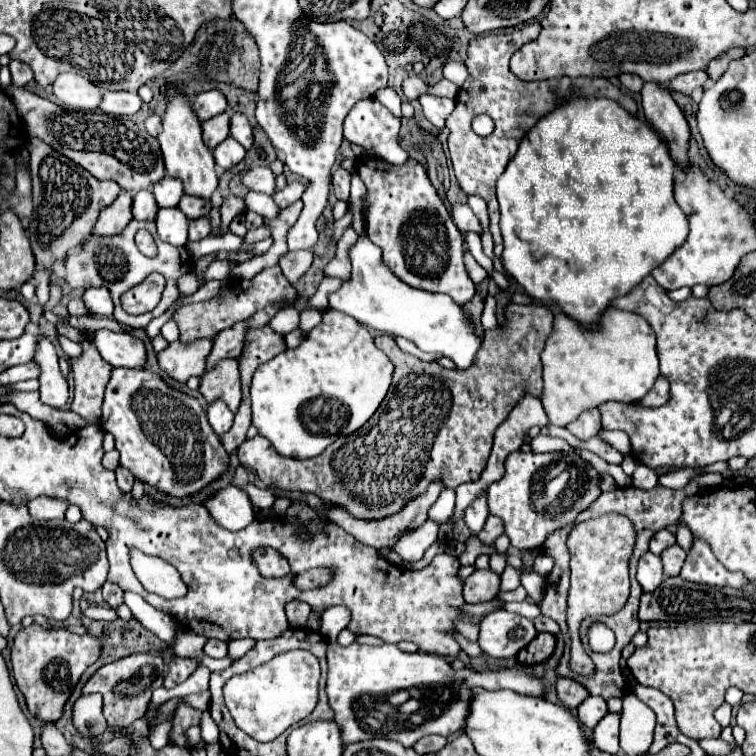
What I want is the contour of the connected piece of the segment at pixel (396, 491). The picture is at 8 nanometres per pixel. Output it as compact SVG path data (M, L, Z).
M510 303L506 309L506 321L506 327L486 331L482 347L476 353L472 367L466 371L448 371L438 363L424 363L418 357L404 353L392 335L374 337L376 347L382 349L394 363L394 379L384 403L364 427L348 437L336 439L324 453L304 461L278 455L268 439L256 435L238 447L240 463L252 467L264 485L274 485L282 491L314 493L324 501L340 505L350 515L360 519L382 519L394 515L400 511L400 507L404 507L404 503L408 503L408 499L420 495L420 491L424 491L424 487L428 487L436 475L444 479L444 487L452 489L456 489L460 483L478 481L490 457L496 427L508 417L524 393L540 395L542 391L540 353L544 349L546 337L552 331L554 313L542 305Z

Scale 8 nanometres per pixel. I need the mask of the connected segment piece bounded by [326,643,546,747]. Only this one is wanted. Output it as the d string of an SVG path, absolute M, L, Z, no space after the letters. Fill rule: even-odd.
M328 643L328 681L326 681L326 695L328 703L334 709L336 717L334 721L342 727L344 743L356 743L356 741L366 741L372 737L382 737L382 739L396 739L404 747L412 747L418 739L426 735L452 735L460 731L466 723L466 717L470 713L470 703L472 703L472 689L482 687L486 691L496 691L496 689L510 689L520 695L534 695L534 697L544 697L544 683L540 677L530 675L524 669L498 669L498 671L472 671L472 669L458 669L454 671L452 665L438 655L430 653L404 653L396 645L384 645L384 647L370 647L370 645L360 645L352 643L348 647L340 647L338 643ZM416 687L416 709L412 709L408 715L400 713L400 705L392 703L392 695L396 695L402 689L412 689Z

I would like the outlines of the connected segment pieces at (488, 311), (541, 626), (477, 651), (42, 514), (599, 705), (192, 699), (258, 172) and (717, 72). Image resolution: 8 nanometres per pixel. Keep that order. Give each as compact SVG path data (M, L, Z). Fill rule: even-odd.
M486 295L485 307L481 316L481 324L484 329L491 329L498 326L495 310L496 299L491 295Z
M538 615L538 617L534 619L534 625L536 625L536 631L538 631L538 633L542 633L542 631L548 631L548 633L556 635L556 633L560 631L558 623L556 623L554 619L546 617L546 615Z
M455 633L454 638L459 643L462 651L464 651L470 657L480 657L482 651L477 642L468 641L462 634Z
M46 496L36 497L28 503L30 515L34 519L64 519L69 504L64 500Z
M586 697L580 707L578 707L578 719L584 727L588 729L594 729L598 725L598 721L608 713L608 707L606 707L606 701L600 699L600 697Z
M207 690L204 692L191 694L186 696L184 701L190 706L200 709L201 711L208 710L211 701L211 693Z
M252 167L242 175L242 185L248 191L258 191L268 195L268 187L274 187L274 175L268 167Z
M736 47L736 49L730 49L730 51L722 53L720 57L716 57L716 59L712 59L712 61L710 61L710 65L708 65L706 73L710 75L710 79L712 79L712 81L718 81L718 79L720 79L720 75L728 69L728 63L730 63L732 59L740 59L744 53L746 53L746 51L744 51L742 47Z

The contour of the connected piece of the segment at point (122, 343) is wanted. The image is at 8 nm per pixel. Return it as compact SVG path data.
M96 331L96 347L112 367L142 369L146 367L146 345L126 331Z

